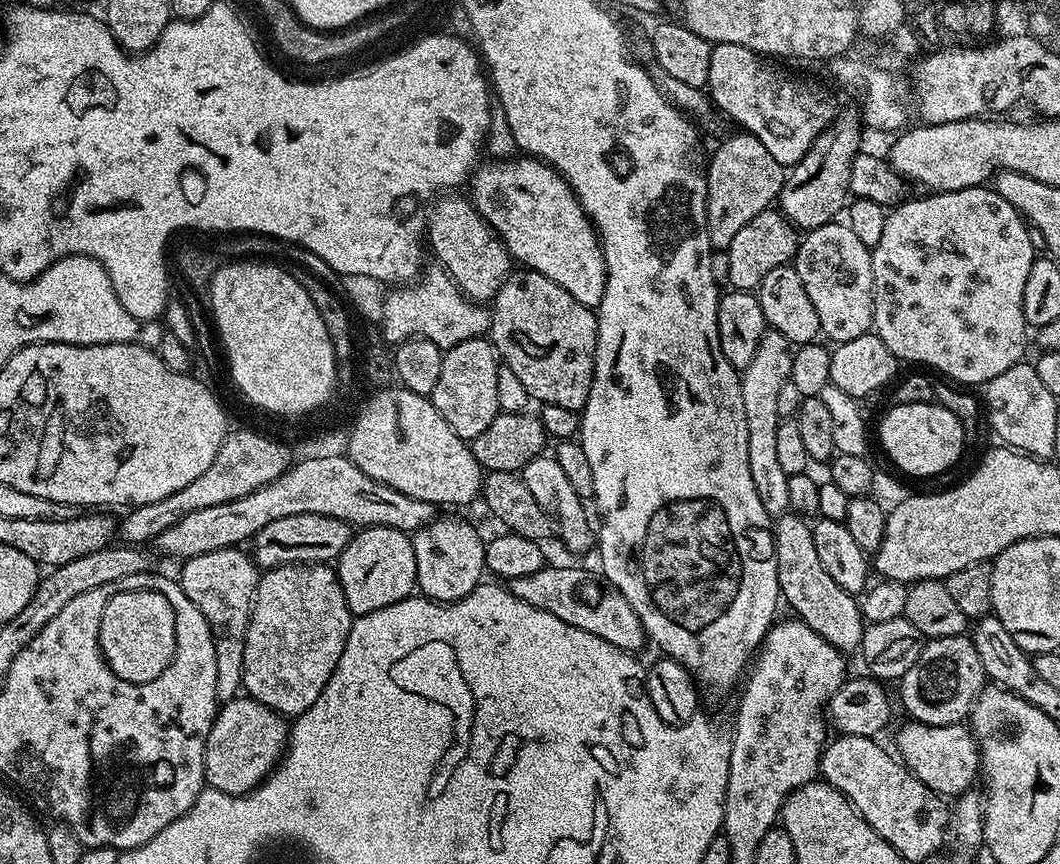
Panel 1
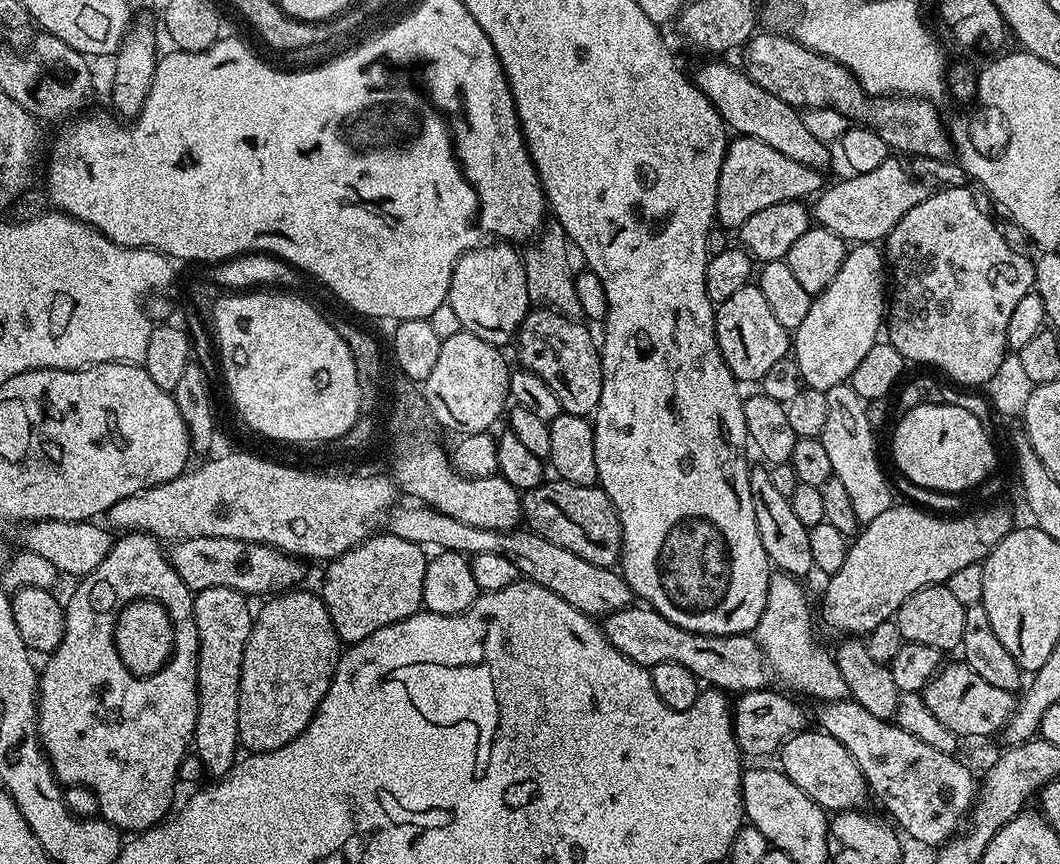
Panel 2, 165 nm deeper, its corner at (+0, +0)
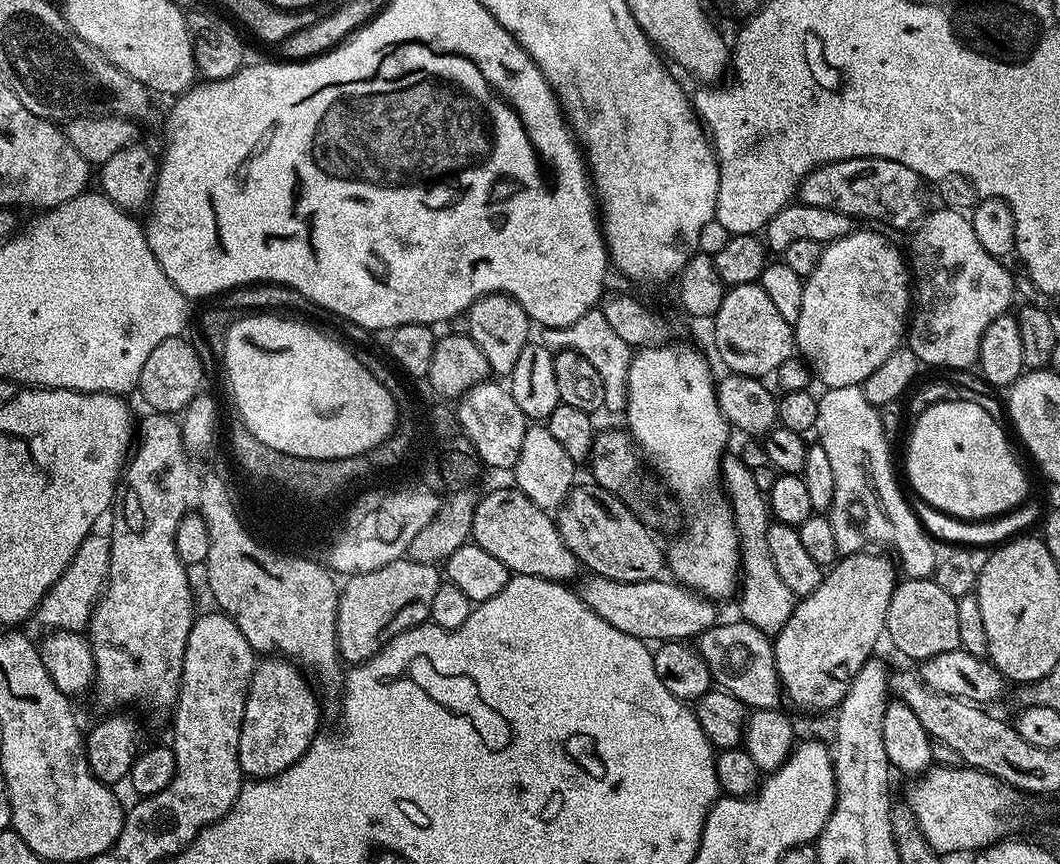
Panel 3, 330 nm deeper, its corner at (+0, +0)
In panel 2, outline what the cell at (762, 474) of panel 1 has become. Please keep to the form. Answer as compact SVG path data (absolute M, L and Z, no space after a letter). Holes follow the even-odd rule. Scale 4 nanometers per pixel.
M753 467L748 473L752 499L756 501L754 506L754 522L758 522L758 538L762 538L762 550L766 550L768 559L773 569L786 572L790 576L804 578L807 572L813 571L810 558L810 538L808 528L802 526L802 522L790 506L788 497L782 495L774 482L770 482L768 468Z

